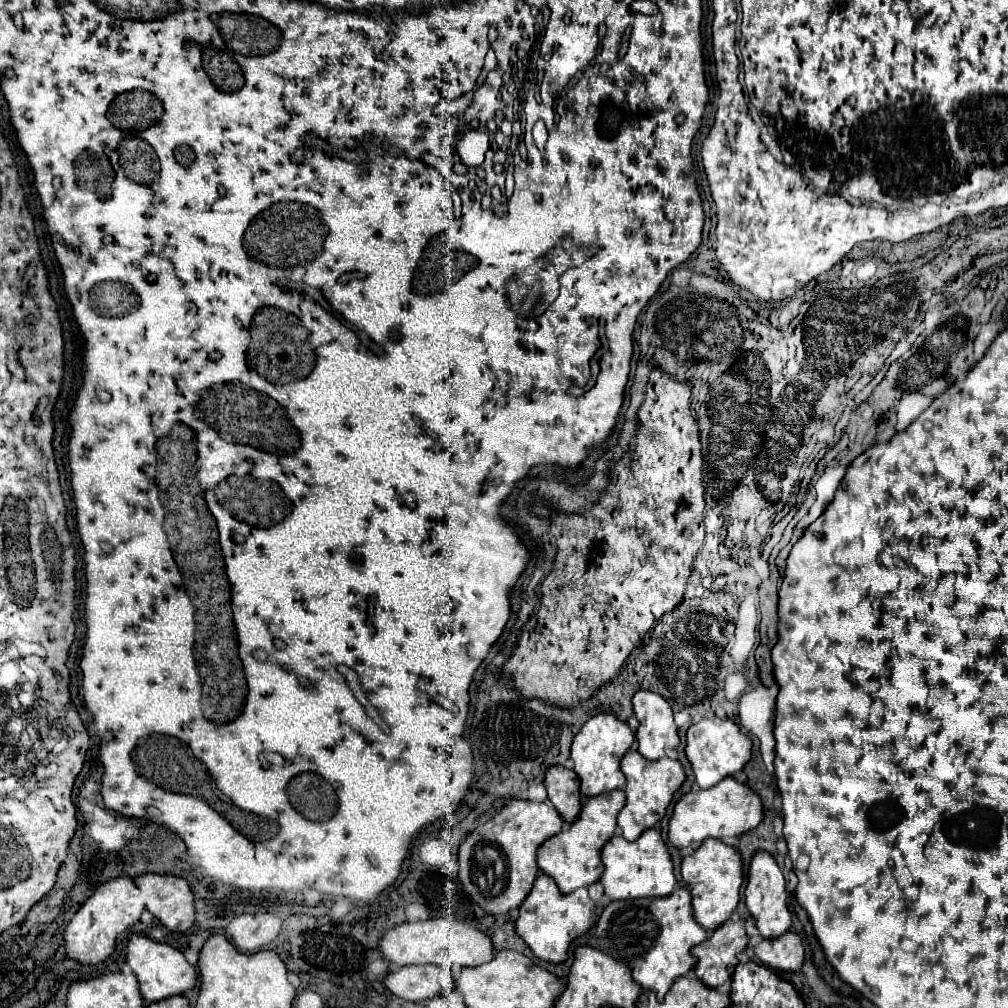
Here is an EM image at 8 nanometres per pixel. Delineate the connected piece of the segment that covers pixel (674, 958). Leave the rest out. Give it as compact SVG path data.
M676 889L666 897L646 897L646 899L622 899L622 901L612 901L602 909L598 915L592 935L598 941L598 949L616 961L624 963L632 971L632 979L648 991L664 995L672 981L680 975L686 975L694 967L694 957L690 955L690 949L706 939L706 931L694 921L692 917L692 905L690 905L690 893L688 889Z

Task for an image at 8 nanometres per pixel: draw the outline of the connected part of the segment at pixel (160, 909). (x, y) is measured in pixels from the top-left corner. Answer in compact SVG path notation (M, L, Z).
M146 873L146 875L138 875L134 881L136 881L138 889L144 895L146 909L156 919L160 919L160 923L166 929L170 929L170 931L186 931L186 929L192 927L192 923L194 923L194 897L192 897L192 891L190 891L188 883L182 877Z

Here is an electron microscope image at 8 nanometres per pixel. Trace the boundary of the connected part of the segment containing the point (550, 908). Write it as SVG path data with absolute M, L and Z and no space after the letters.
M538 875L534 881L532 891L528 893L526 901L518 907L518 919L516 919L516 933L526 941L526 945L532 949L532 953L544 961L550 963L562 963L568 959L568 947L570 943L586 933L594 923L594 909L598 905L590 899L586 889L576 889L574 893L560 893L554 879L548 875Z

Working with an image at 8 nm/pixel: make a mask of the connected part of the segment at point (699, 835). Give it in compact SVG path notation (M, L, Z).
M734 777L722 779L718 785L702 791L690 791L678 799L674 805L672 817L668 821L668 841L682 853L688 855L696 851L704 839L722 839L742 835L754 829L762 821L762 803L760 797L738 783Z

